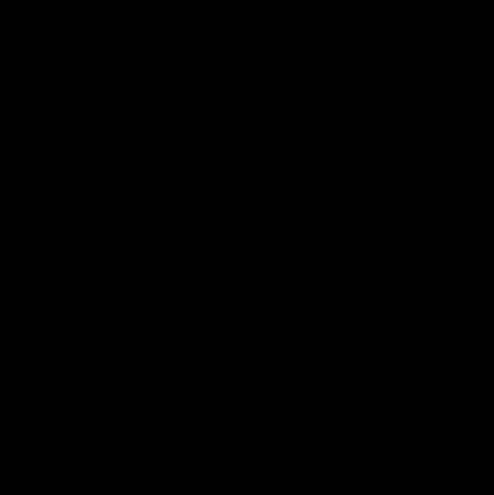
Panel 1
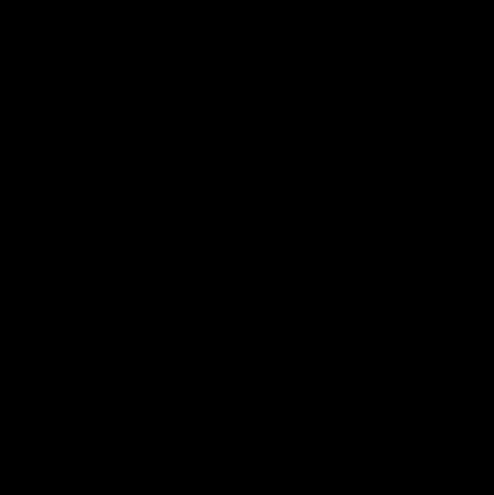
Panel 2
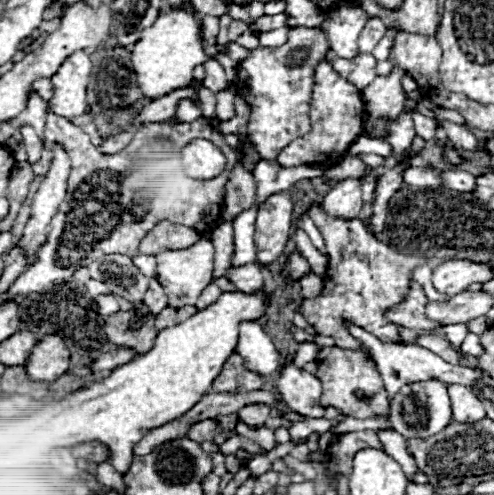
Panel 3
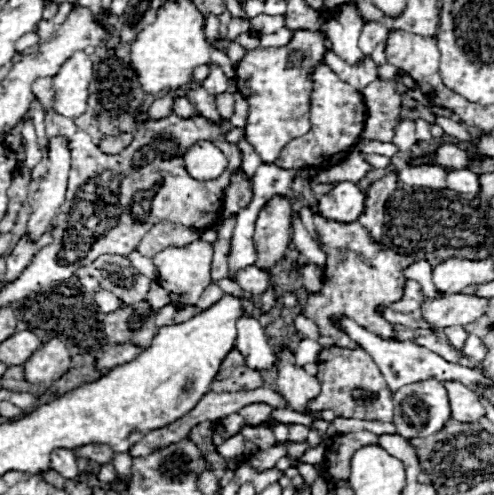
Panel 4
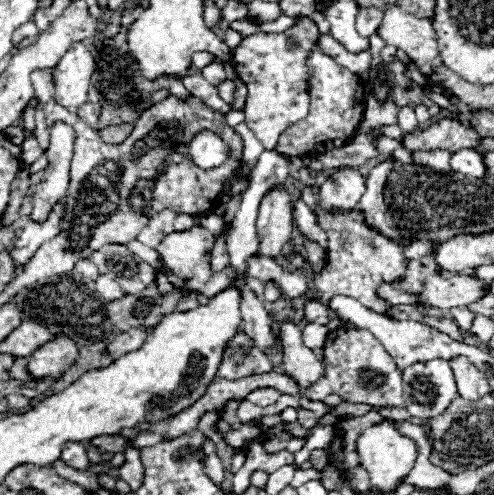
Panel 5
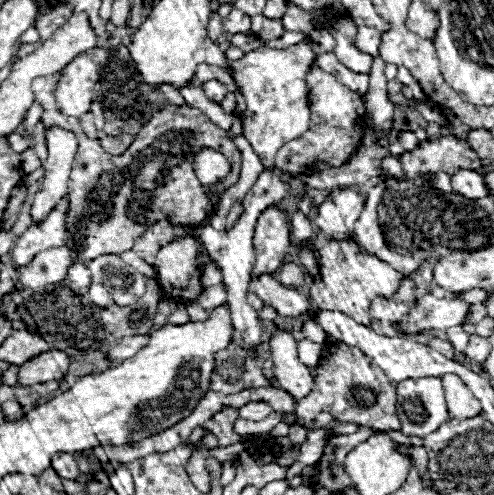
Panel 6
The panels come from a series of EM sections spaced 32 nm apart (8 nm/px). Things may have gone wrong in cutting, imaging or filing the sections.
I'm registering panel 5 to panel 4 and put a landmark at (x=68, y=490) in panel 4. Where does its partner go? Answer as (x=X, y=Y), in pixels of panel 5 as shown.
(x=78, y=481)

